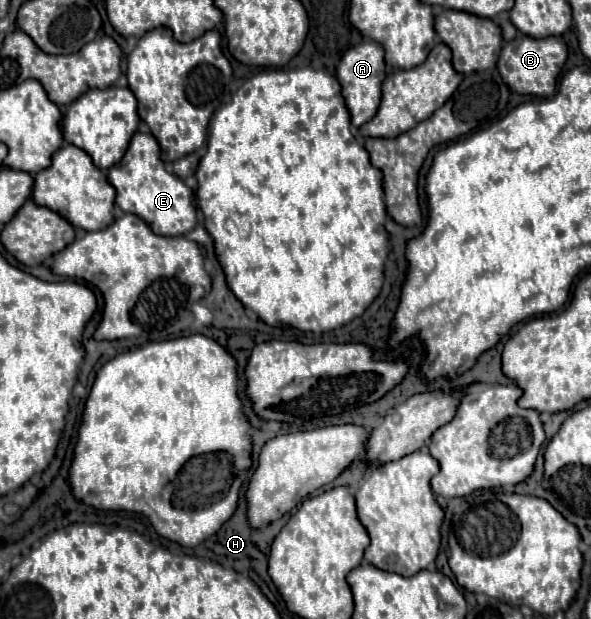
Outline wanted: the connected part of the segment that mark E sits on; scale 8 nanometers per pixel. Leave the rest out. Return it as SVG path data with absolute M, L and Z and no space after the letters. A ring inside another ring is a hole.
M135 133L123 159L107 171L109 183L115 187L115 203L151 225L157 235L185 235L197 223L197 211L193 205L193 191L173 173L165 169L159 157L159 145L151 133Z

